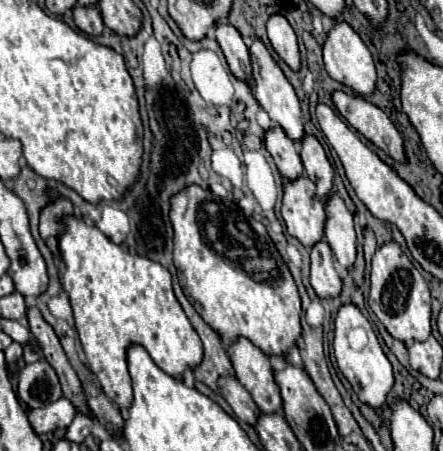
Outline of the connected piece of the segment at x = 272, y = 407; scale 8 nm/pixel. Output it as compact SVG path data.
M238 338L238 342L228 344L228 354L236 370L236 378L250 392L256 406L264 414L276 414L282 410L282 396L274 380L274 370L270 360L260 348L250 340Z

